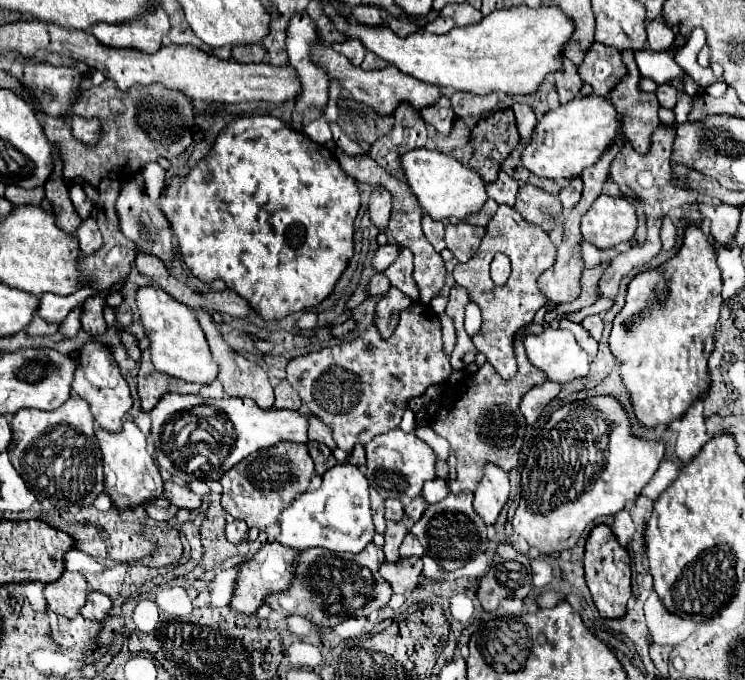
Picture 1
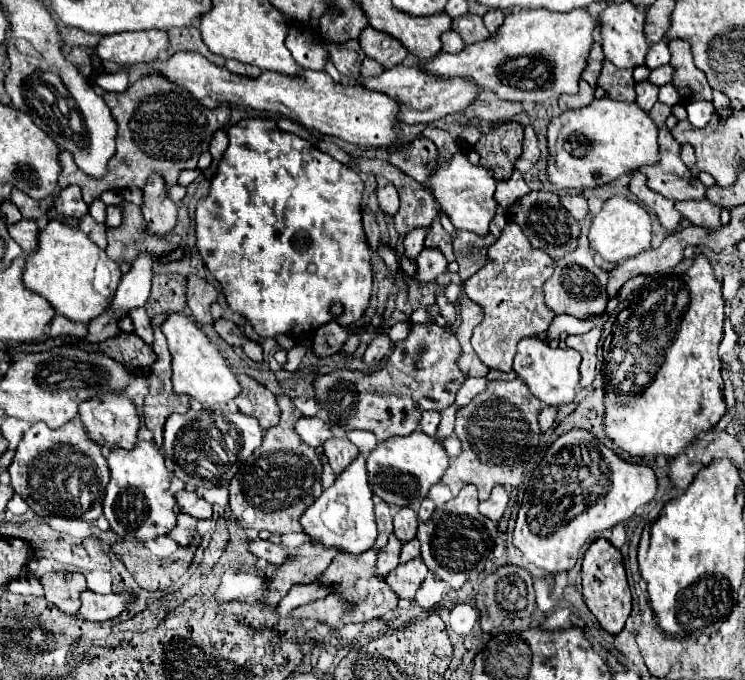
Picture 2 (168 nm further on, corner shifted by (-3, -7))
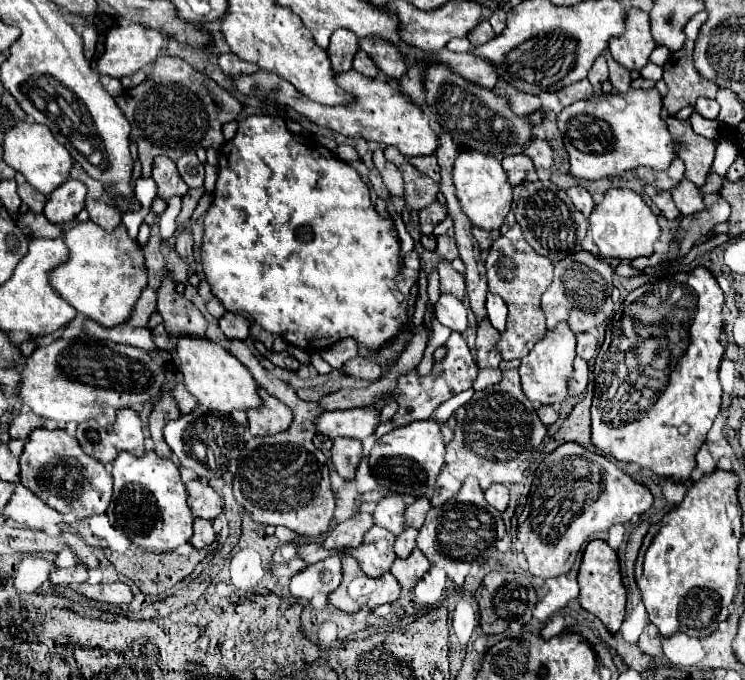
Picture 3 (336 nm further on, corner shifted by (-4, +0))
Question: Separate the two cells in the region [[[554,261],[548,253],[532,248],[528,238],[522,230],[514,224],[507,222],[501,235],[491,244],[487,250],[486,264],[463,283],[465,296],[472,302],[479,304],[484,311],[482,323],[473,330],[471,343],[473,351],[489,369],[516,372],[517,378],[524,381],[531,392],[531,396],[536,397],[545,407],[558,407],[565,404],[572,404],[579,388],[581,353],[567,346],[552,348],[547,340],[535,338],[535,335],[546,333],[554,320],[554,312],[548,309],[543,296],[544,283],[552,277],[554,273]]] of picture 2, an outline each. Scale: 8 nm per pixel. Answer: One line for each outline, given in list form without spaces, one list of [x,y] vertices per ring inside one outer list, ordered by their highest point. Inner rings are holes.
[[[507,222],[503,228],[501,235],[491,244],[487,250],[486,264],[463,283],[465,296],[470,298],[472,302],[479,304],[484,311],[482,323],[478,324],[473,330],[471,343],[473,351],[476,352],[478,358],[482,360],[489,369],[501,370],[501,372],[510,372],[513,369],[513,361],[517,352],[517,344],[523,338],[535,336],[537,334],[546,333],[549,326],[554,320],[554,312],[548,309],[543,296],[544,283],[552,277],[554,273],[554,261],[548,253],[541,252],[532,248],[528,238],[522,233],[522,230],[514,224]]]
[[[535,336],[523,338],[517,344],[513,370],[517,378],[524,381],[531,392],[545,407],[558,407],[572,404],[579,388],[581,353],[567,346],[552,348],[547,340]]]

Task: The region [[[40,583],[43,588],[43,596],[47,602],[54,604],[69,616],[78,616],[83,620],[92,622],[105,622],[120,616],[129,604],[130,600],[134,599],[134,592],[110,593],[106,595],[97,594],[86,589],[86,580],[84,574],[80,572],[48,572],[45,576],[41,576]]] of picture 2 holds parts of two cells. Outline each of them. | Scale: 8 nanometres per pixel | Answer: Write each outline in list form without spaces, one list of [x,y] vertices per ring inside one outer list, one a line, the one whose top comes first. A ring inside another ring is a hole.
[[[48,572],[41,576],[43,596],[69,616],[78,616],[80,593],[86,590],[84,574],[80,572]]]
[[[84,590],[80,593],[81,606],[78,617],[83,620],[92,622],[105,622],[120,616],[129,604],[130,600],[134,599],[134,592],[110,593],[106,595]]]

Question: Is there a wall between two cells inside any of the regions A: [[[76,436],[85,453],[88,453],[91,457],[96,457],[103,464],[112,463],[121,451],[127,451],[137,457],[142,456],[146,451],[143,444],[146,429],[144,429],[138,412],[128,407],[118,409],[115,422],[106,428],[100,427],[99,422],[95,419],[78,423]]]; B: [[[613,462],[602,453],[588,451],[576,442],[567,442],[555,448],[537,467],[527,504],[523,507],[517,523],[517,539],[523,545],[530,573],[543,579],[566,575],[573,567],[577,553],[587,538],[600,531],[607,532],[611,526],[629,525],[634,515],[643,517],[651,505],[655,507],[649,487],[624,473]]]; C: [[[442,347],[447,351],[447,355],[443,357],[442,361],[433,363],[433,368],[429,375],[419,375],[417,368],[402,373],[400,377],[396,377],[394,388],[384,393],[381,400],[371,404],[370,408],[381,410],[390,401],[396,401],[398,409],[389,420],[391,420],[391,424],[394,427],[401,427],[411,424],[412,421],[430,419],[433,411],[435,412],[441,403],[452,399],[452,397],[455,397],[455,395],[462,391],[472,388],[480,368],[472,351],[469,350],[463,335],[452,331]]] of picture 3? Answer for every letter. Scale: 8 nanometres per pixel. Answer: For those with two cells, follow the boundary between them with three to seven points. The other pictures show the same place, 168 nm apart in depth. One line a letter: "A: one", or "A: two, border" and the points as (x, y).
A: one
B: one
C: one

